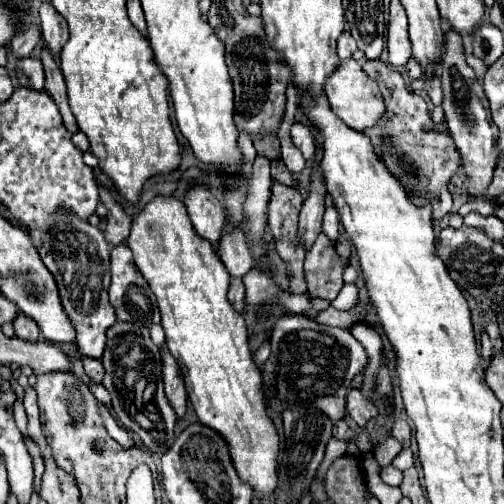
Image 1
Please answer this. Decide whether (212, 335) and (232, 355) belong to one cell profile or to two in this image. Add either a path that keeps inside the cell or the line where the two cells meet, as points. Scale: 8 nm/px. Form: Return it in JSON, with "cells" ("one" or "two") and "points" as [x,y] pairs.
{"cells":"one","points":[[227,341]]}

